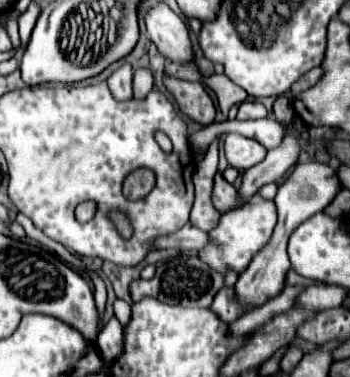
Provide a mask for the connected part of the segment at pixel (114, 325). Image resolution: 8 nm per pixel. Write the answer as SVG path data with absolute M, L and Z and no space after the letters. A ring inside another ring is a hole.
M111 317L97 337L97 351L101 357L117 357L123 347L123 327L117 317Z

